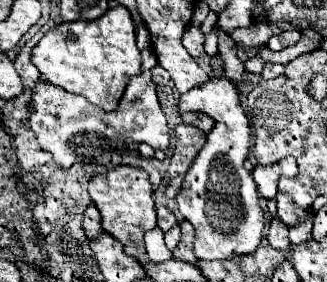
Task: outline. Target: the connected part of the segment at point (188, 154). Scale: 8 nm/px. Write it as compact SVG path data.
M179 124L175 130L175 150L171 156L171 168L169 168L169 176L171 182L165 190L165 198L175 198L181 182L185 178L185 172L191 168L195 156L199 154L199 150L203 148L207 140L207 134L199 132L195 126L189 124Z

